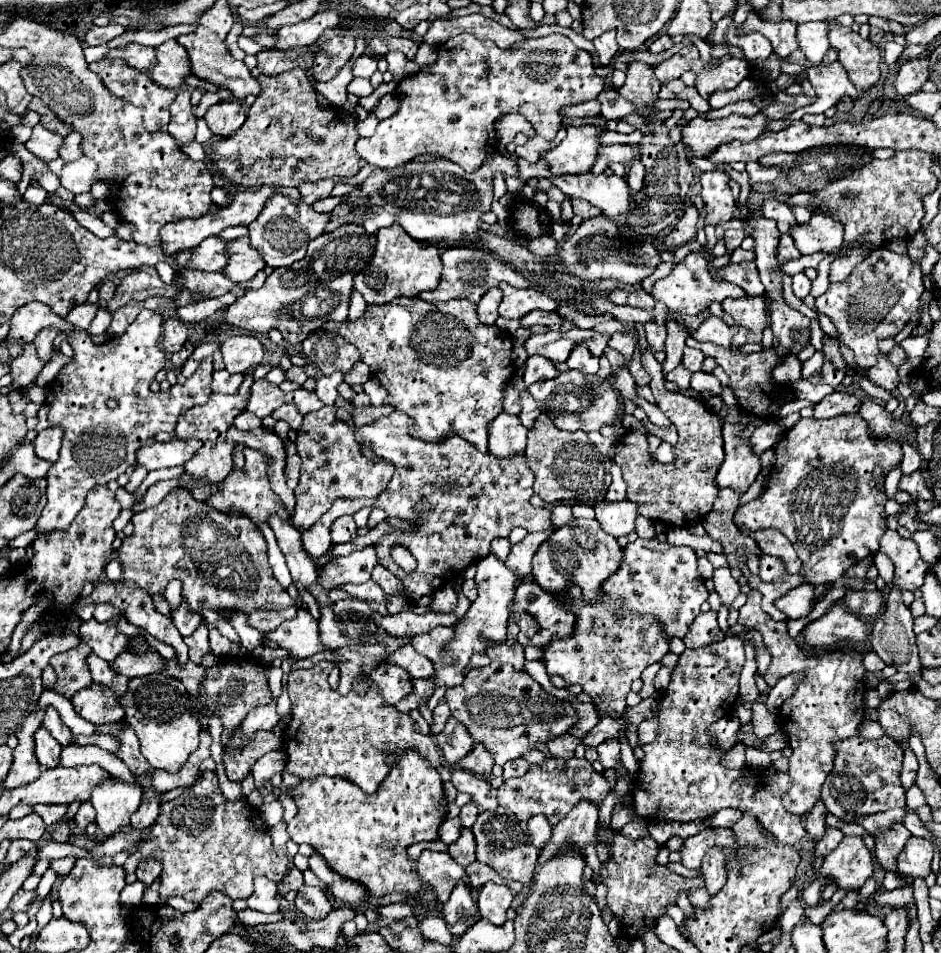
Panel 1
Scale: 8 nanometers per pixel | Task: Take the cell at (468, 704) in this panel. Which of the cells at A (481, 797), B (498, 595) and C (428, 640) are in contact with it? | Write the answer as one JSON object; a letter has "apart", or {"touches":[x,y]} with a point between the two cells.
{"A":"apart","B":{"touches":[459,684]},"C":"apart"}

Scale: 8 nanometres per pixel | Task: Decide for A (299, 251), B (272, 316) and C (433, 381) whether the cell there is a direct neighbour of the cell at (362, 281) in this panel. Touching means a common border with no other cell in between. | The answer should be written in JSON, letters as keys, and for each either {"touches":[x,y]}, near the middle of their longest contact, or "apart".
{"A":"apart","B":{"touches":[368,262]},"C":{"touches":[393,299]}}

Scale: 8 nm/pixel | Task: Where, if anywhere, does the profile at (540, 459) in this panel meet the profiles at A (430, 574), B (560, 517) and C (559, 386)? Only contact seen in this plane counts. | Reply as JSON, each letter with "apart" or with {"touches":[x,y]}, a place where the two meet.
{"A":{"touches":[531,472]},"B":{"touches":[564,501]},"C":{"touches":[560,428]}}

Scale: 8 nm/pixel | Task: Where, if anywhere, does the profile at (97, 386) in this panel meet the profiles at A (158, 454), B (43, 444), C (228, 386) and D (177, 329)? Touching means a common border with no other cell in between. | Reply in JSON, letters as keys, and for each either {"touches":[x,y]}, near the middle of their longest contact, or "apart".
{"A":{"touches":[135,454]},"B":{"touches":[61,441]},"C":{"touches":[211,381]},"D":{"touches":[161,337]}}

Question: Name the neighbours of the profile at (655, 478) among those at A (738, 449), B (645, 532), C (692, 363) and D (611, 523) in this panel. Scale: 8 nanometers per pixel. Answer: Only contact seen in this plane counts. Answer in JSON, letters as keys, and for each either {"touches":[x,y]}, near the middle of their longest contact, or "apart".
{"A":{"touches":[724,456]},"B":{"touches":[648,518]},"C":"apart","D":{"touches":[635,504]}}

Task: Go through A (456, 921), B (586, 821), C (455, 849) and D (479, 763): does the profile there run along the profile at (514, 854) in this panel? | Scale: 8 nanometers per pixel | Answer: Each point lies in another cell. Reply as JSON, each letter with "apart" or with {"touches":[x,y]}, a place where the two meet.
{"A":"apart","B":{"touches":[538,858]},"C":{"touches":[475,843]},"D":"apart"}

